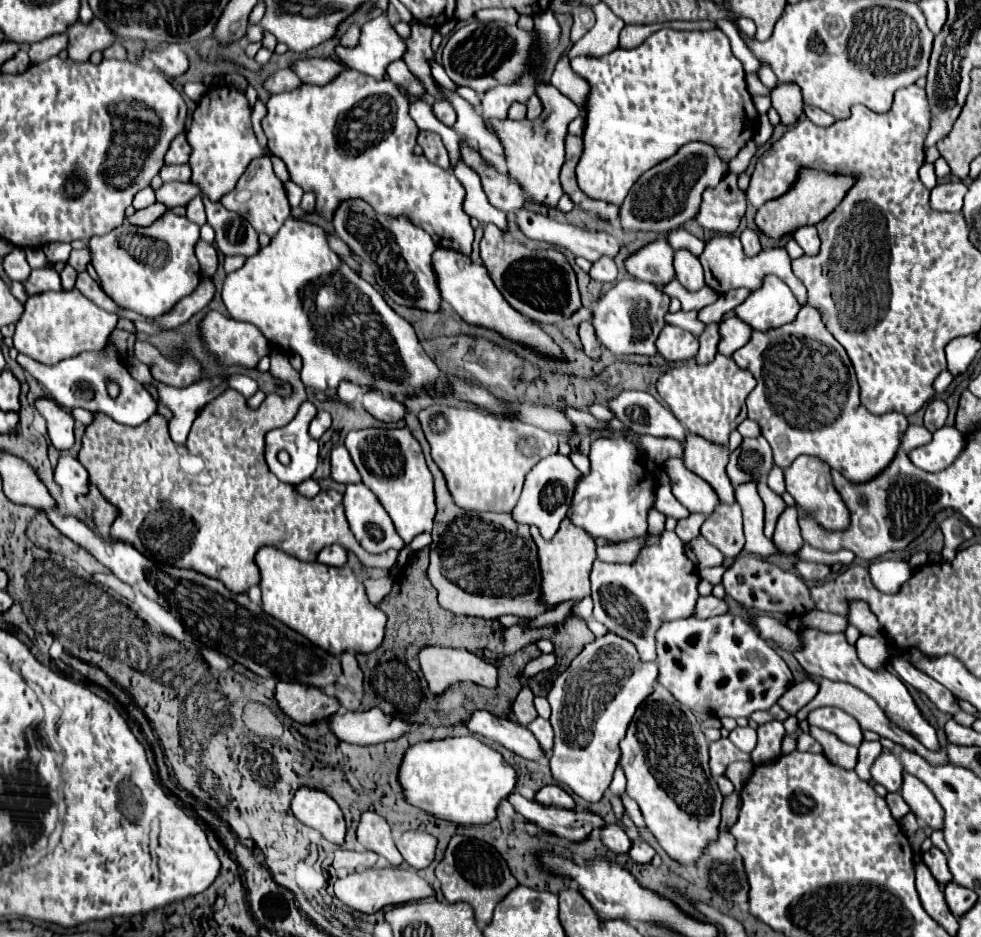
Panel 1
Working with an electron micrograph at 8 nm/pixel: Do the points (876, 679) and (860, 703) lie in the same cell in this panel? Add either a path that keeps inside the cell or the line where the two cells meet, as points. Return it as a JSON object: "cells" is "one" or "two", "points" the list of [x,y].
{"cells":"two","points":[[829,680],[847,682],[868,694],[894,724]]}

